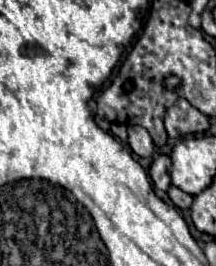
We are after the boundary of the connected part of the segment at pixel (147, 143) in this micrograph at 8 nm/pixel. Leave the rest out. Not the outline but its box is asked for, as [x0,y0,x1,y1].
[128,126,154,158]

